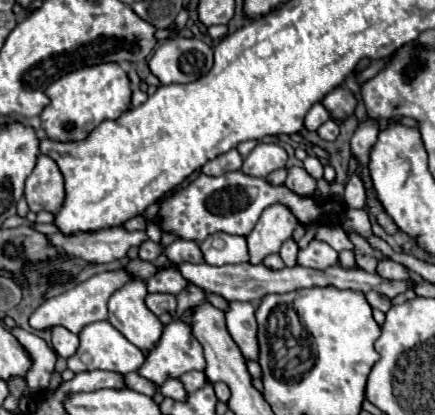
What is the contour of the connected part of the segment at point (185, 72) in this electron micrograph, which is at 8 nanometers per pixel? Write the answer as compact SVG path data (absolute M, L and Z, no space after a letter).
M170 38L156 46L148 68L160 84L188 84L212 68L212 48L198 38Z

